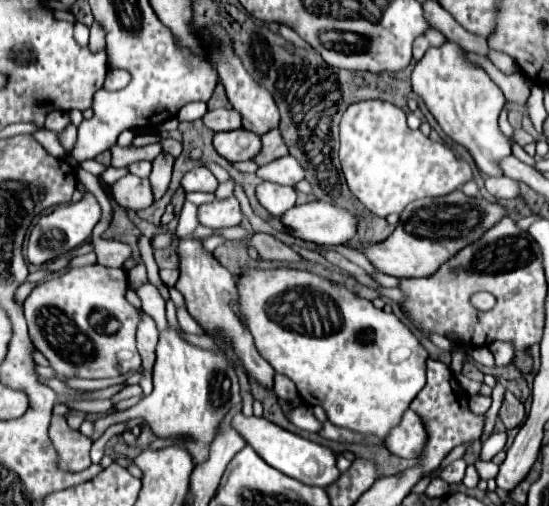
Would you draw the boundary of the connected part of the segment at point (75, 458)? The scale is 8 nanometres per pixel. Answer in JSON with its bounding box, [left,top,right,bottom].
[49,416,91,472]

